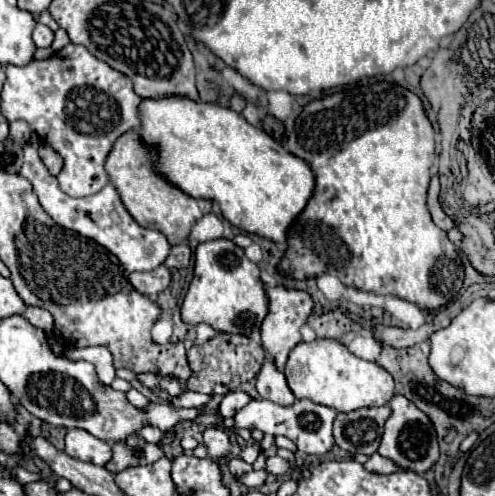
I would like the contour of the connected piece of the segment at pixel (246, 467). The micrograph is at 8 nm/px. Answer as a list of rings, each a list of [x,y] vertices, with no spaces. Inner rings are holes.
[[[233,459],[233,461],[229,463],[229,471],[231,471],[231,475],[233,475],[235,479],[241,479],[245,473],[253,471],[253,467],[251,467],[249,463],[245,463],[243,459]]]

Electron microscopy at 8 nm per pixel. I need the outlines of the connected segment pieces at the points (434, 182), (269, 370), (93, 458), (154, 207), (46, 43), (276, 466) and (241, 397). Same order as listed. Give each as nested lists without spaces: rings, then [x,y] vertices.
[[[433,171],[433,177],[431,177],[431,185],[429,185],[429,199],[427,199],[427,207],[431,211],[431,217],[433,217],[433,223],[439,225],[441,229],[449,231],[449,229],[455,229],[455,221],[441,209],[441,203],[439,203],[439,177],[437,173]]]
[[[273,357],[265,359],[265,363],[257,375],[257,391],[263,399],[275,401],[279,405],[291,405],[291,401],[295,401],[295,395],[287,385],[285,373],[275,367]]]
[[[69,429],[65,435],[65,453],[79,461],[105,465],[111,459],[111,445],[83,429]]]
[[[127,131],[115,141],[111,153],[107,155],[105,169],[109,173],[111,183],[117,187],[123,205],[131,213],[131,217],[151,229],[159,229],[171,245],[185,243],[189,237],[191,227],[207,213],[211,213],[211,201],[209,199],[193,199],[191,195],[183,193],[179,187],[169,183],[159,171],[157,171],[157,157],[159,151],[153,145],[147,145],[137,131]]]
[[[37,23],[35,31],[33,31],[33,43],[35,43],[37,47],[51,47],[53,37],[55,37],[55,35],[53,35],[53,31],[51,31],[47,25]]]
[[[275,455],[275,457],[269,457],[269,459],[267,459],[265,469],[267,469],[269,473],[273,473],[273,475],[287,475],[287,473],[291,471],[291,463]]]
[[[231,391],[223,397],[221,405],[219,405],[219,413],[223,417],[229,417],[229,415],[235,415],[239,409],[243,409],[247,403],[251,401],[251,395],[245,393],[245,391]]]

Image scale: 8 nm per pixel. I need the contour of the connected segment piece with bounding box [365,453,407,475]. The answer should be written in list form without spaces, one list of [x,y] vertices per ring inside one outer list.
[[[373,453],[371,459],[365,463],[365,469],[367,471],[373,471],[373,473],[399,473],[399,471],[407,471],[403,467],[399,467],[395,461],[387,459],[387,457],[381,457],[379,453]]]

